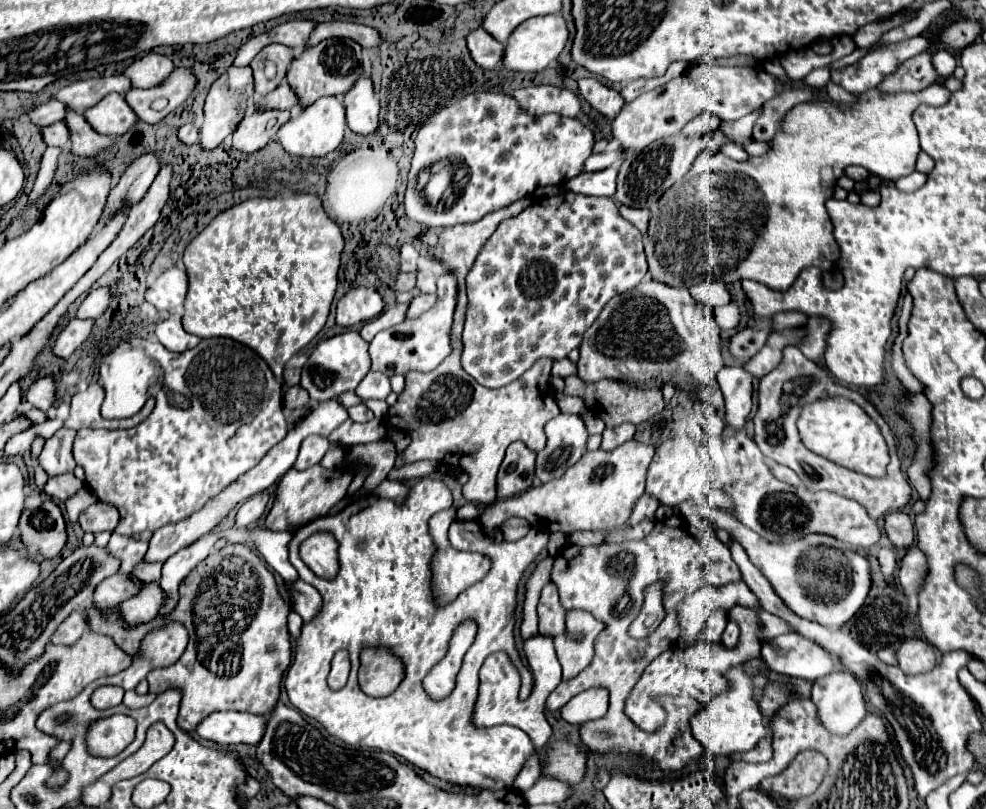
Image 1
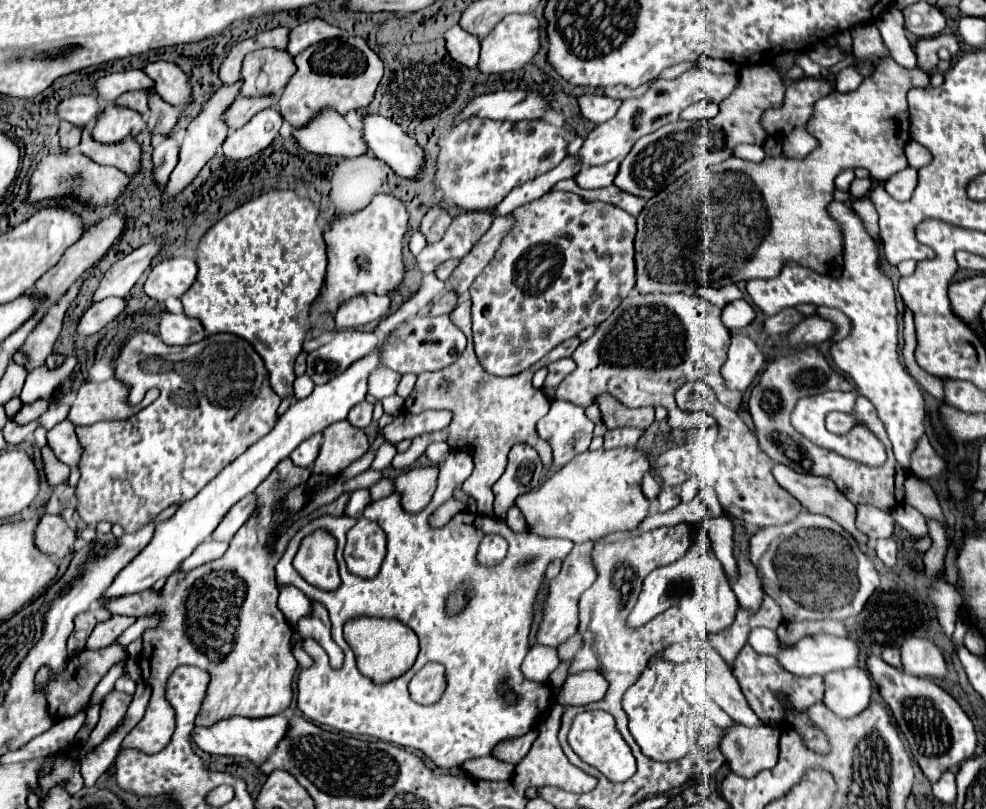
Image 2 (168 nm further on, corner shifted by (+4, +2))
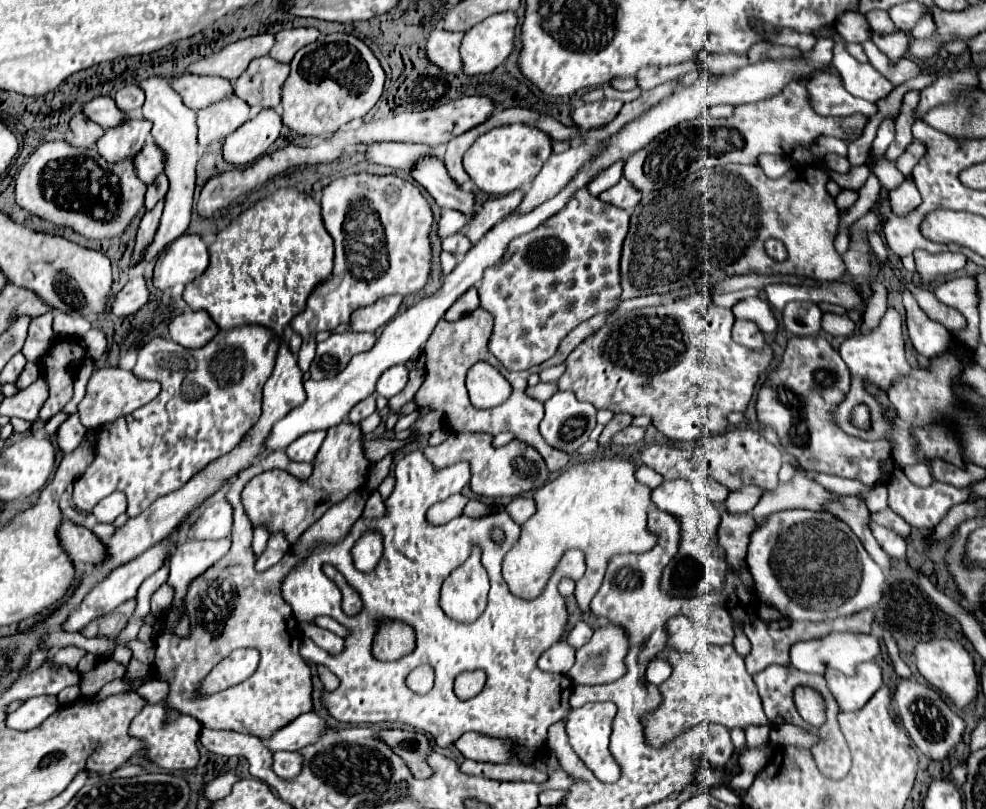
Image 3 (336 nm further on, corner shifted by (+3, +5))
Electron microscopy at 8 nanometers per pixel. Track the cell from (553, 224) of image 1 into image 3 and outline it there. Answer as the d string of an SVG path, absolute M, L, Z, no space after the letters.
M579 189L561 211L557 211L553 217L549 217L537 229L515 237L511 241L511 253L505 259L499 259L495 265L485 269L483 279L479 283L479 299L481 299L481 307L487 309L493 315L493 331L491 331L491 337L489 337L489 351L501 361L501 365L505 369L509 369L509 371L525 371L525 369L529 369L533 365L539 365L539 363L547 361L549 357L555 355L559 343L563 341L563 337L571 329L575 329L583 321L595 317L597 313L607 313L607 311L619 307L619 303L621 303L621 271L619 271L621 267L619 267L619 263L621 263L621 249L623 249L623 241L627 237L627 231L629 231L629 213L627 211L623 211L623 209L619 209L615 205L599 201L587 189Z

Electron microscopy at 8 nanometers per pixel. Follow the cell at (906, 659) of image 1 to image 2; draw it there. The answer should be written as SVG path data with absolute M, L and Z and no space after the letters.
M908 638L900 646L900 654L902 654L904 672L912 676L944 680L948 674L948 664L946 664L944 654L930 640Z

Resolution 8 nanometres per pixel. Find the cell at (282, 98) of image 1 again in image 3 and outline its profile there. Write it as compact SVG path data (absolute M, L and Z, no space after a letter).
M229 95L205 109L199 111L199 145L207 147L213 139L231 135L237 127L241 127L249 119L251 107L235 95Z

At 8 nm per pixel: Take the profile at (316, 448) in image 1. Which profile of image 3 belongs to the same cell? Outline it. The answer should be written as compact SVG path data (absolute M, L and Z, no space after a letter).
M313 431L313 433L305 433L305 437L297 439L293 445L289 445L287 455L291 461L313 461L321 443L325 439L325 431Z

